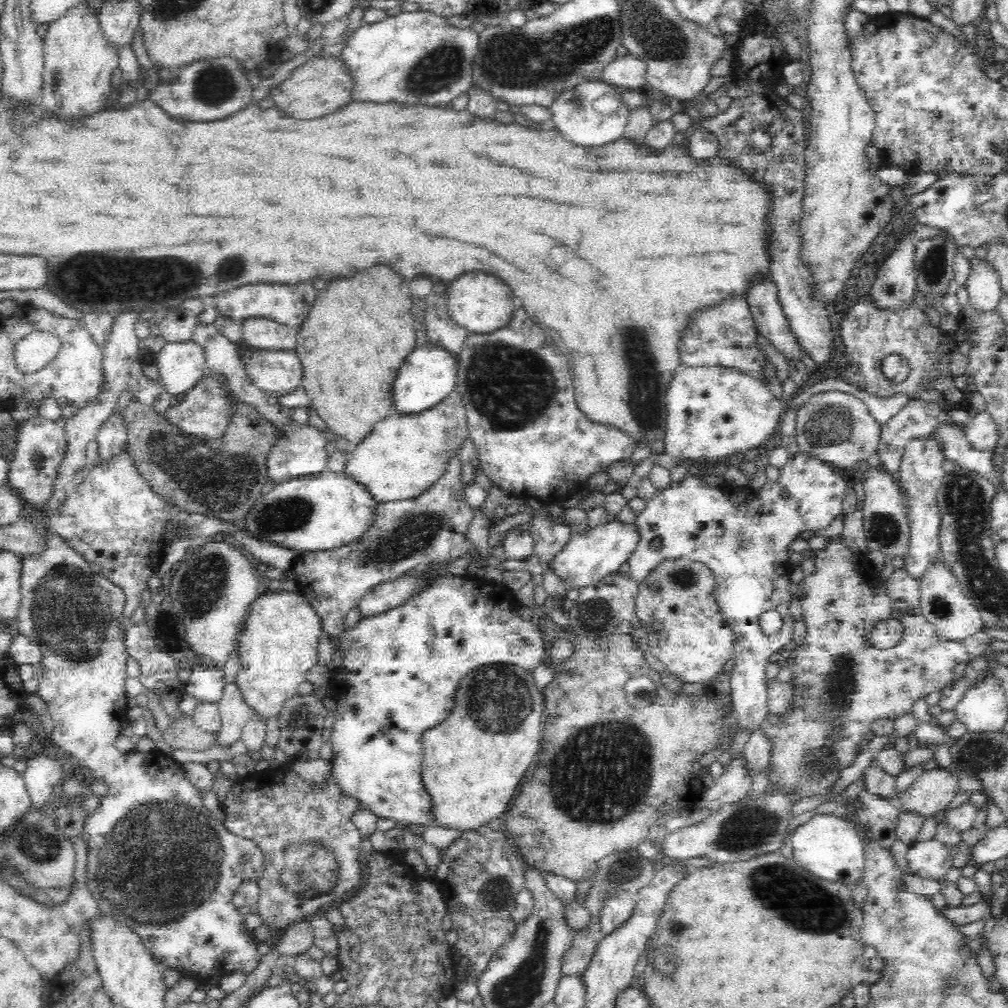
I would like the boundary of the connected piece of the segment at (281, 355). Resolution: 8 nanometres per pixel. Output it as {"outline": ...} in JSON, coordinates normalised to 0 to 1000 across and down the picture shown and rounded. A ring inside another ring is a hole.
{"outline":[[[253,348],[238,357],[246,379],[275,393],[288,390],[299,382],[300,362],[290,348]]]}

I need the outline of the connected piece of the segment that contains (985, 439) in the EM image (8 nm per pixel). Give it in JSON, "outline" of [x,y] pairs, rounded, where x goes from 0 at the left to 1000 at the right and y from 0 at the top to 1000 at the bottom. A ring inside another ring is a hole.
{"outline":[[[970,408],[954,426],[962,439],[973,448],[988,447],[993,437],[993,421],[982,408]]]}

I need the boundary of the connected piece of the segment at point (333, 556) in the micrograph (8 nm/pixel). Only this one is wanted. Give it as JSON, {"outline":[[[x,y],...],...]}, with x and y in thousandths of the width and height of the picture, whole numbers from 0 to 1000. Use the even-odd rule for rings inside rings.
{"outline":[[[450,444],[443,453],[438,470],[427,480],[417,492],[407,496],[373,499],[369,505],[366,519],[358,531],[351,533],[345,540],[324,547],[297,547],[293,549],[289,567],[295,578],[295,585],[303,592],[319,614],[320,627],[326,633],[336,633],[344,622],[341,612],[350,603],[358,598],[359,593],[380,577],[395,573],[411,564],[422,562],[428,557],[438,556],[440,553],[456,554],[466,545],[462,537],[461,528],[466,516],[467,503],[460,492],[461,481],[458,480],[458,454],[456,444]]]}

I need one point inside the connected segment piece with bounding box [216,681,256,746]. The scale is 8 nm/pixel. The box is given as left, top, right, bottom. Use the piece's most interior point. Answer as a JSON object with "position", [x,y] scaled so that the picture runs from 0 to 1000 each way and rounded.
{"position":[233,706]}

